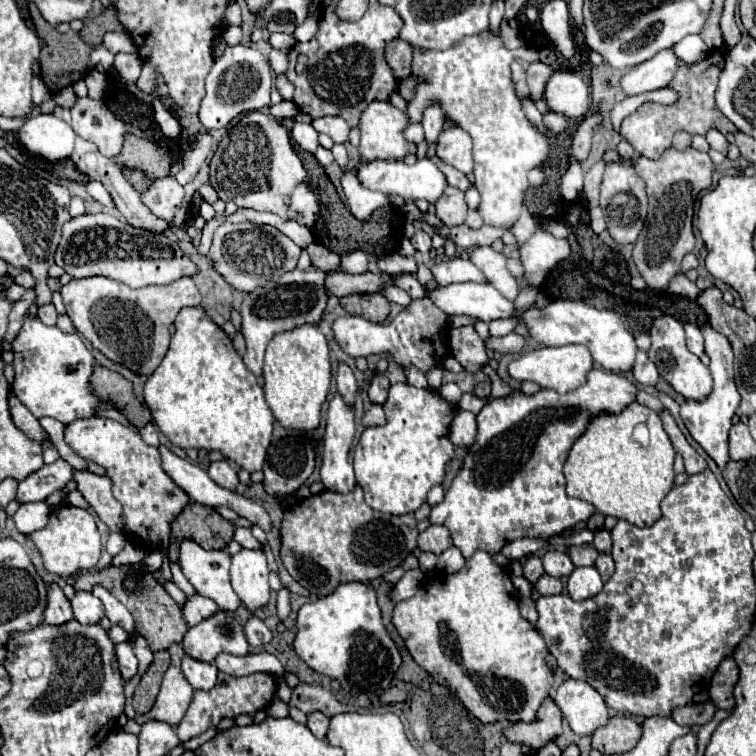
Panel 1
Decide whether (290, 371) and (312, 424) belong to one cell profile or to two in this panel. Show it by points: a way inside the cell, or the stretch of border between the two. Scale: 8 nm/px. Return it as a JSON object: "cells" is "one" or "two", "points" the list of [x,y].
{"cells":"one","points":[[311,407]]}

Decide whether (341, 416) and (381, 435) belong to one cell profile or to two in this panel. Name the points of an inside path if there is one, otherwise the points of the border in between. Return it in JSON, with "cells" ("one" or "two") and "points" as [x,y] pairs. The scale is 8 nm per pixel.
{"cells":"two","points":[[352,453],[353,447],[358,438],[358,434]]}

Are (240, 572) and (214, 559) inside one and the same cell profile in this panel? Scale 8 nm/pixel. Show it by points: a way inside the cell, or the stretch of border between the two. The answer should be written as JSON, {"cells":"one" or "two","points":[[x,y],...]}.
{"cells":"two","points":[[231,556],[229,570],[231,586],[233,587],[235,594],[237,594],[237,596],[239,596],[239,598],[241,599],[241,605]]}

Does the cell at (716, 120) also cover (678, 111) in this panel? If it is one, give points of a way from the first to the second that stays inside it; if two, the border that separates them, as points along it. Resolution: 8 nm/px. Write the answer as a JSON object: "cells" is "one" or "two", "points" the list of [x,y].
{"cells":"one","points":[[697,114]]}

